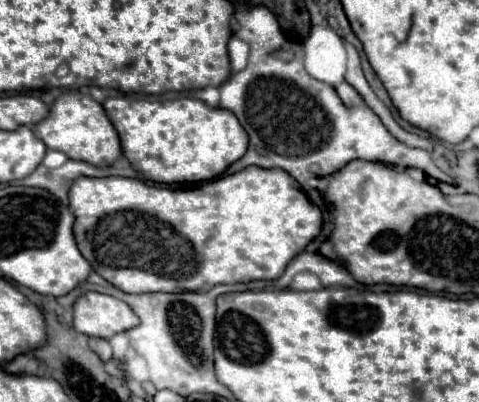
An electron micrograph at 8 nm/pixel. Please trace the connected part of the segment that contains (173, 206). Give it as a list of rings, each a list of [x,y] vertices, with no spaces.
[[[248,166],[242,172],[220,176],[218,180],[206,182],[196,188],[166,188],[166,186],[148,186],[142,180],[136,178],[120,178],[120,176],[108,176],[108,178],[78,178],[72,184],[70,190],[70,208],[74,210],[76,222],[74,222],[74,236],[78,242],[78,248],[82,250],[82,256],[92,264],[92,270],[96,270],[102,278],[106,278],[110,284],[118,286],[124,292],[130,294],[142,294],[142,292],[178,292],[178,290],[194,290],[204,292],[212,290],[218,284],[240,284],[250,280],[276,280],[284,274],[284,268],[288,262],[298,256],[320,232],[322,232],[322,210],[308,200],[300,184],[282,168],[260,168],[260,166]]]

